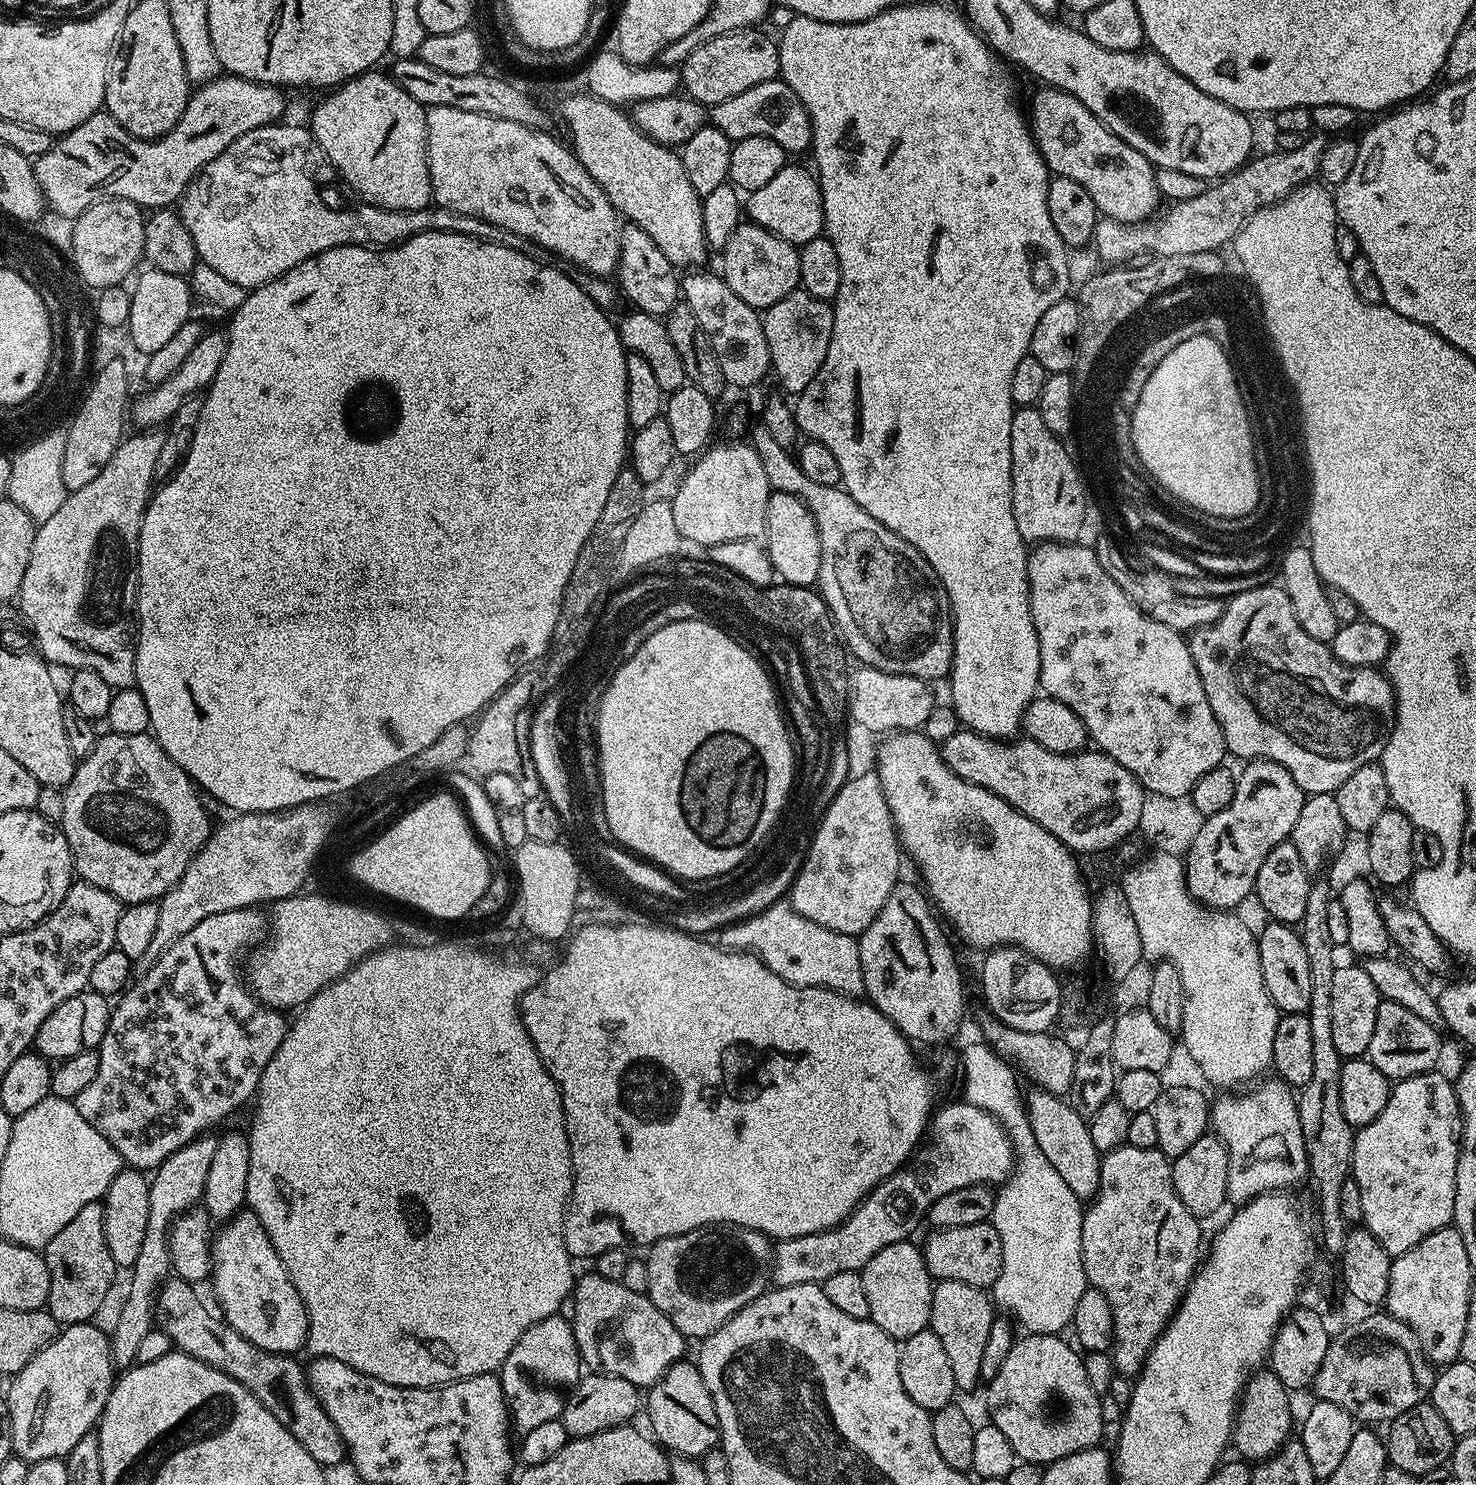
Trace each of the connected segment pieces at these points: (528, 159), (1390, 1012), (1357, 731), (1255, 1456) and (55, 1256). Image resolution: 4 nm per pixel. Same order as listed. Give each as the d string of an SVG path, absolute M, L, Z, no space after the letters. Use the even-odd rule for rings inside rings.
M434 106L427 109L428 117L428 173L430 174L430 186L432 187L432 199L437 205L458 214L470 214L474 218L482 218L486 222L494 222L494 226L502 226L522 238L530 238L540 247L544 247L553 257L561 256L573 264L573 269L588 272L591 276L611 277L617 271L620 262L620 233L622 220L616 207L606 198L606 194L590 178L590 174L582 166L582 162L576 157L575 152L567 143L559 144L548 130L539 128L527 128L518 126L518 122L506 122L506 118L490 118L490 114L478 114L470 110L454 110L454 106Z
M1381 999L1378 1006L1378 1022L1374 1022L1374 1038L1370 1038L1366 1056L1372 1065L1389 1081L1405 1080L1423 1072L1433 1071L1440 1060L1440 1032L1412 1014L1397 1002Z
M1265 582L1262 586L1239 592L1236 596L1231 597L1224 605L1224 612L1215 622L1207 624L1205 628L1197 628L1195 632L1191 633L1188 649L1194 658L1194 666L1198 666L1198 674L1202 678L1202 686L1206 690L1206 698L1210 702L1210 710L1214 710L1214 718L1224 735L1224 747L1231 755L1233 752L1234 755L1241 756L1241 761L1244 762L1273 760L1286 766L1286 770L1290 770L1294 782L1298 782L1298 786L1305 794L1322 794L1323 792L1335 794L1342 786L1342 782L1346 782L1346 778L1350 778L1350 774L1354 774L1354 770L1358 770L1358 766L1377 763L1381 754L1386 750L1386 742L1390 738L1392 727L1396 725L1396 692L1392 689L1392 683L1388 681L1388 677L1383 671L1372 666L1359 668L1344 664L1335 656L1325 641L1310 638L1310 634L1306 634L1306 630L1302 630L1302 626L1294 614L1294 606L1290 606L1290 598L1286 594L1286 590L1282 586L1273 584Z
M1260 1370L1251 1377L1234 1425L1234 1448L1248 1462L1263 1462L1274 1455L1283 1444L1287 1444L1292 1432L1292 1400L1285 1388L1271 1370Z
M99 1200L90 1202L50 1238L42 1255L50 1270L50 1294L46 1310L56 1319L57 1325L83 1324L104 1304L112 1279L118 1275L114 1258L110 1258L110 1246L106 1246L104 1205Z

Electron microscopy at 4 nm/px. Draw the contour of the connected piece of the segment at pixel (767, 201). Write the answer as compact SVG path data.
M792 162L785 163L784 168L778 170L778 174L774 174L774 178L770 178L770 182L766 182L766 186L747 193L747 219L751 221L751 223L762 226L770 234L774 234L778 238L782 238L786 242L797 246L810 242L816 236L821 235L821 233L824 232L824 207L822 206L820 182L809 169L808 172L806 169L799 168L798 165L792 164Z

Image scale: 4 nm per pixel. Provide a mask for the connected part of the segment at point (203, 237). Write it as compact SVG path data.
M284 123L255 128L230 142L230 146L226 146L218 158L211 160L189 182L178 201L182 222L186 230L190 230L190 238L194 238L199 263L216 270L223 278L245 290L263 288L270 281L281 279L286 270L294 270L294 266L306 262L306 258L348 244L348 238L332 238L330 234L324 234L322 230L326 228L316 228L316 220L296 218L296 210L300 208L296 190L302 190L304 184L310 186L310 182L304 180L306 176L300 176L298 180L298 174L310 172L314 166L322 166L326 157L307 127Z

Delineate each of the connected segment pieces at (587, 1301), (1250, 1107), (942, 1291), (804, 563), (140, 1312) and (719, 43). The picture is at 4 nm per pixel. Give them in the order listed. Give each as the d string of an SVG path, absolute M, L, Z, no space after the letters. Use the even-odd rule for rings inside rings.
M588 1270L584 1277L575 1281L572 1295L570 1297L570 1319L576 1345L580 1351L580 1359L589 1369L606 1376L617 1376L626 1378L626 1382L635 1384L637 1388L644 1390L649 1386L658 1383L662 1374L670 1370L672 1364L685 1359L684 1344L686 1338L676 1329L674 1322L654 1302L649 1300L647 1295L626 1290L626 1286L619 1280L602 1278L595 1270Z
M1265 1079L1259 1086L1240 1090L1235 1094L1217 1095L1220 1097L1213 1099L1210 1104L1211 1131L1224 1143L1228 1151L1228 1200L1236 1206L1247 1204L1255 1196L1263 1196L1265 1192L1291 1189L1291 1184L1296 1184L1303 1176L1309 1175L1302 1122L1298 1118L1300 1105L1297 1097L1283 1080L1271 1079Z
M941 1280L933 1287L929 1327L945 1347L957 1391L961 1393L968 1392L980 1384L982 1357L990 1336L990 1326L995 1319L993 1301L983 1289L953 1280Z
M772 492L769 495L762 540L768 549L772 571L783 583L806 588L819 581L822 546L818 526L814 514L794 494Z
M205 1134L196 1137L186 1146L182 1146L166 1162L151 1173L148 1189L150 1190L150 1219L146 1222L146 1234L142 1238L142 1247L138 1262L130 1269L132 1281L128 1284L128 1297L116 1316L116 1325L110 1328L110 1350L112 1362L117 1369L127 1370L136 1364L138 1342L154 1326L154 1309L161 1284L169 1279L172 1272L170 1250L168 1249L168 1229L172 1221L188 1208L195 1208L201 1203L204 1194L206 1174L210 1174L210 1162L214 1159L217 1137Z
M760 30L733 32L730 36L714 38L698 46L698 50L694 50L694 54L690 54L690 58L686 58L679 69L683 91L688 91L685 93L698 104L715 106L726 102L726 98L734 98L734 94L742 94L742 90L750 90L750 86L777 79L780 76L780 50L777 41L756 31Z

